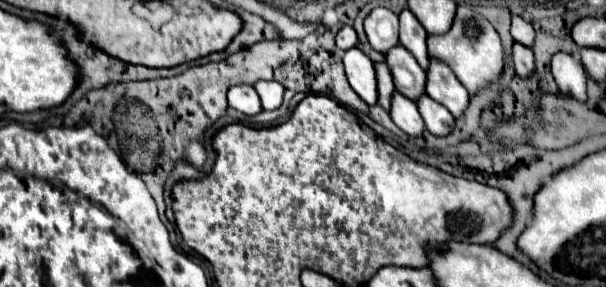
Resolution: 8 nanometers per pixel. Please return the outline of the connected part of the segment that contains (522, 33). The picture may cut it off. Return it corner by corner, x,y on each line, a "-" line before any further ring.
513,16
513,20
511,20
511,36
513,36
517,42
521,42
521,44
531,46
531,44
533,44
533,38
535,38
535,30
533,30
533,26
531,26
529,22
525,22
521,16

